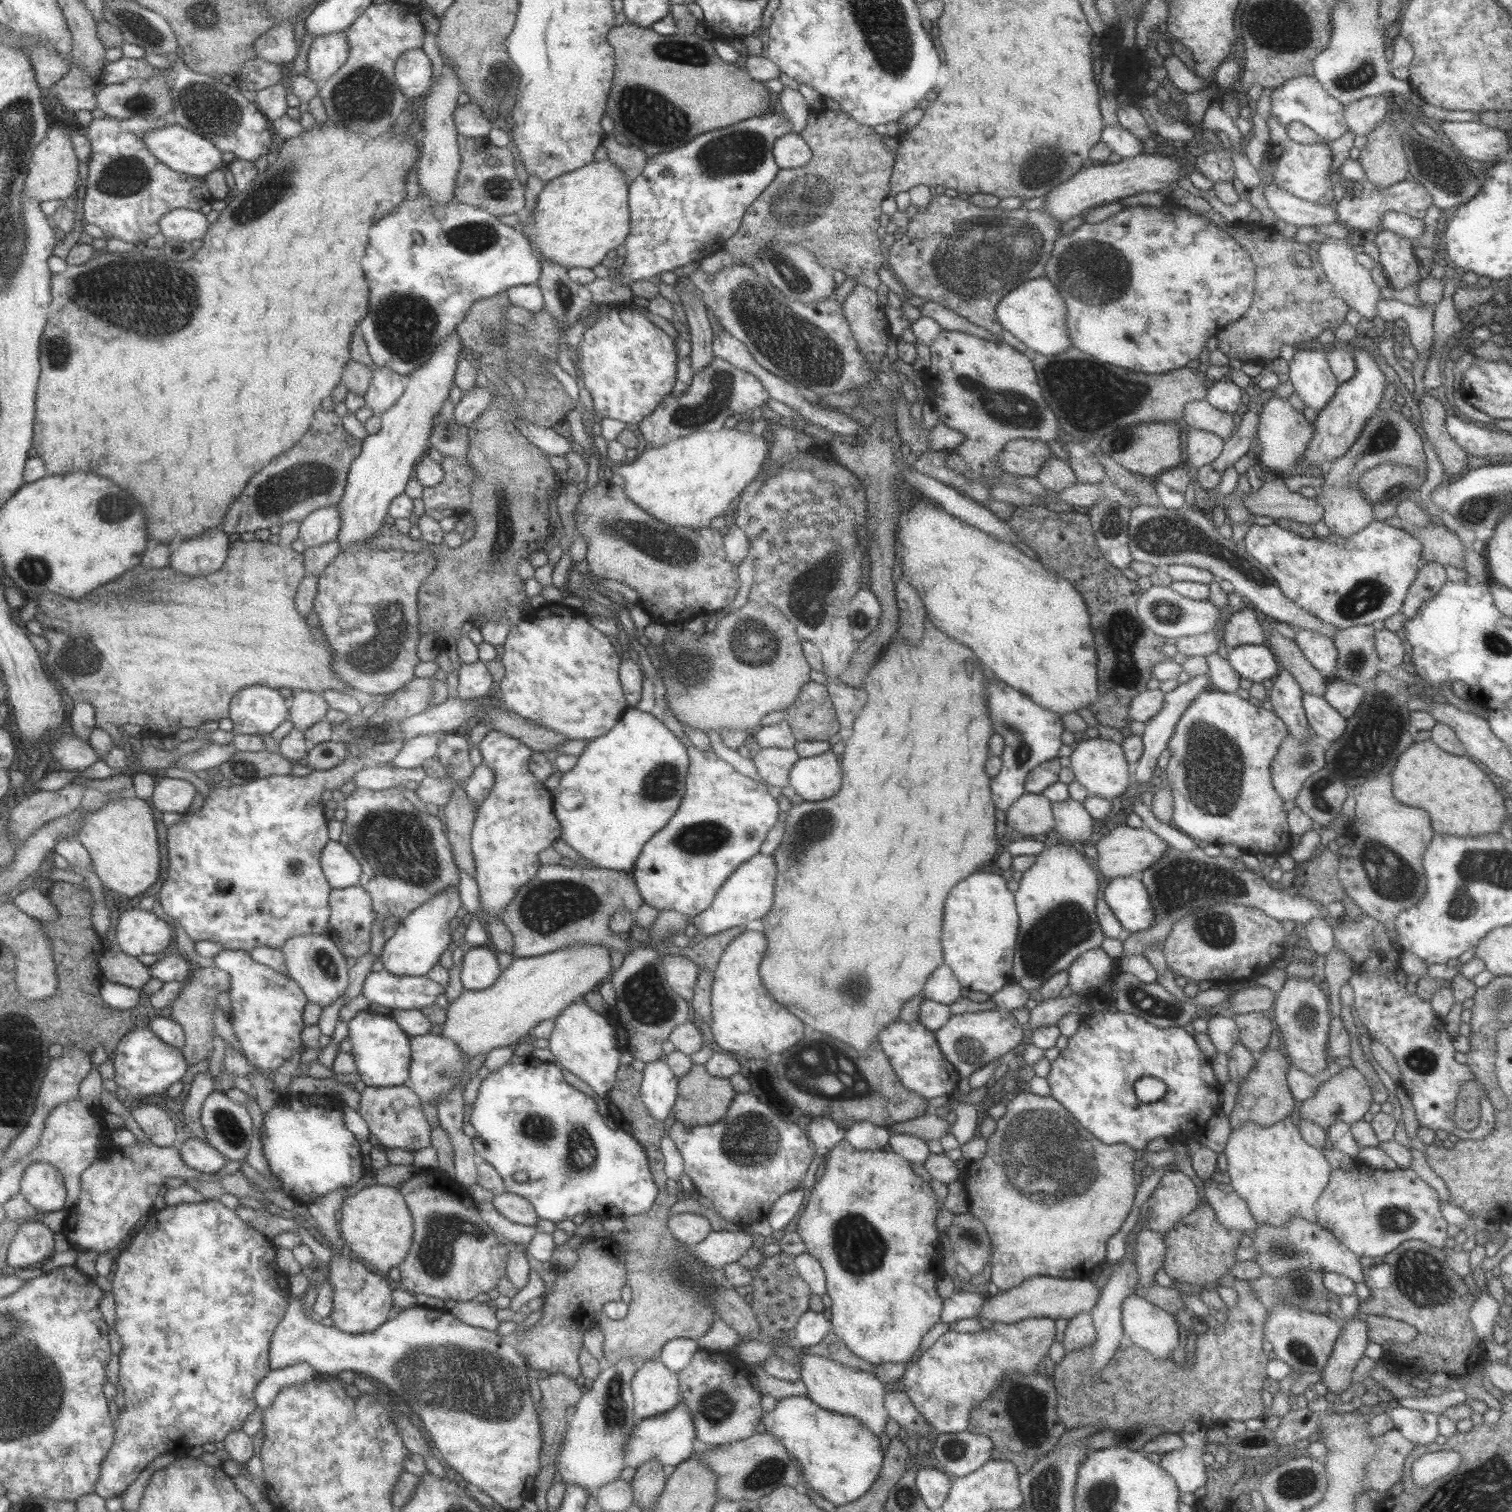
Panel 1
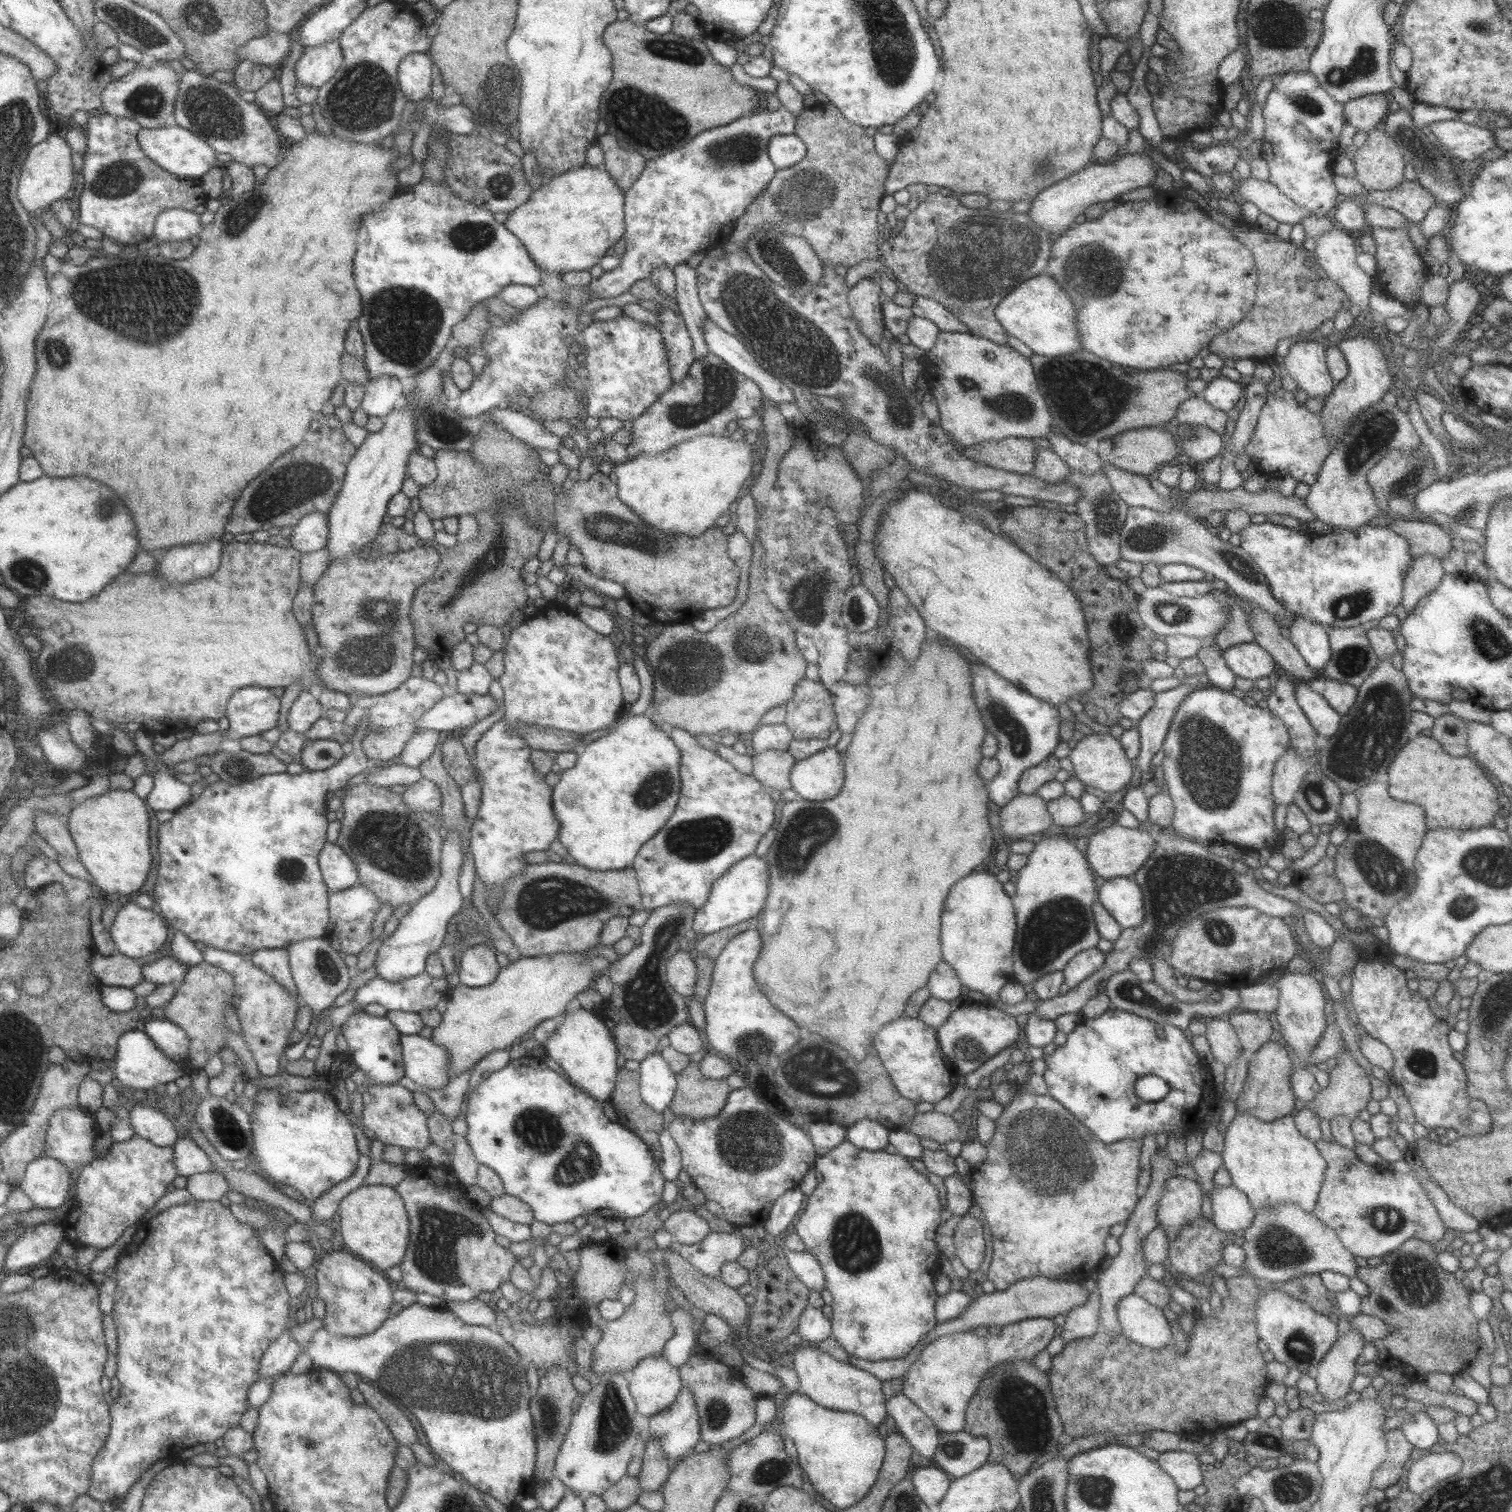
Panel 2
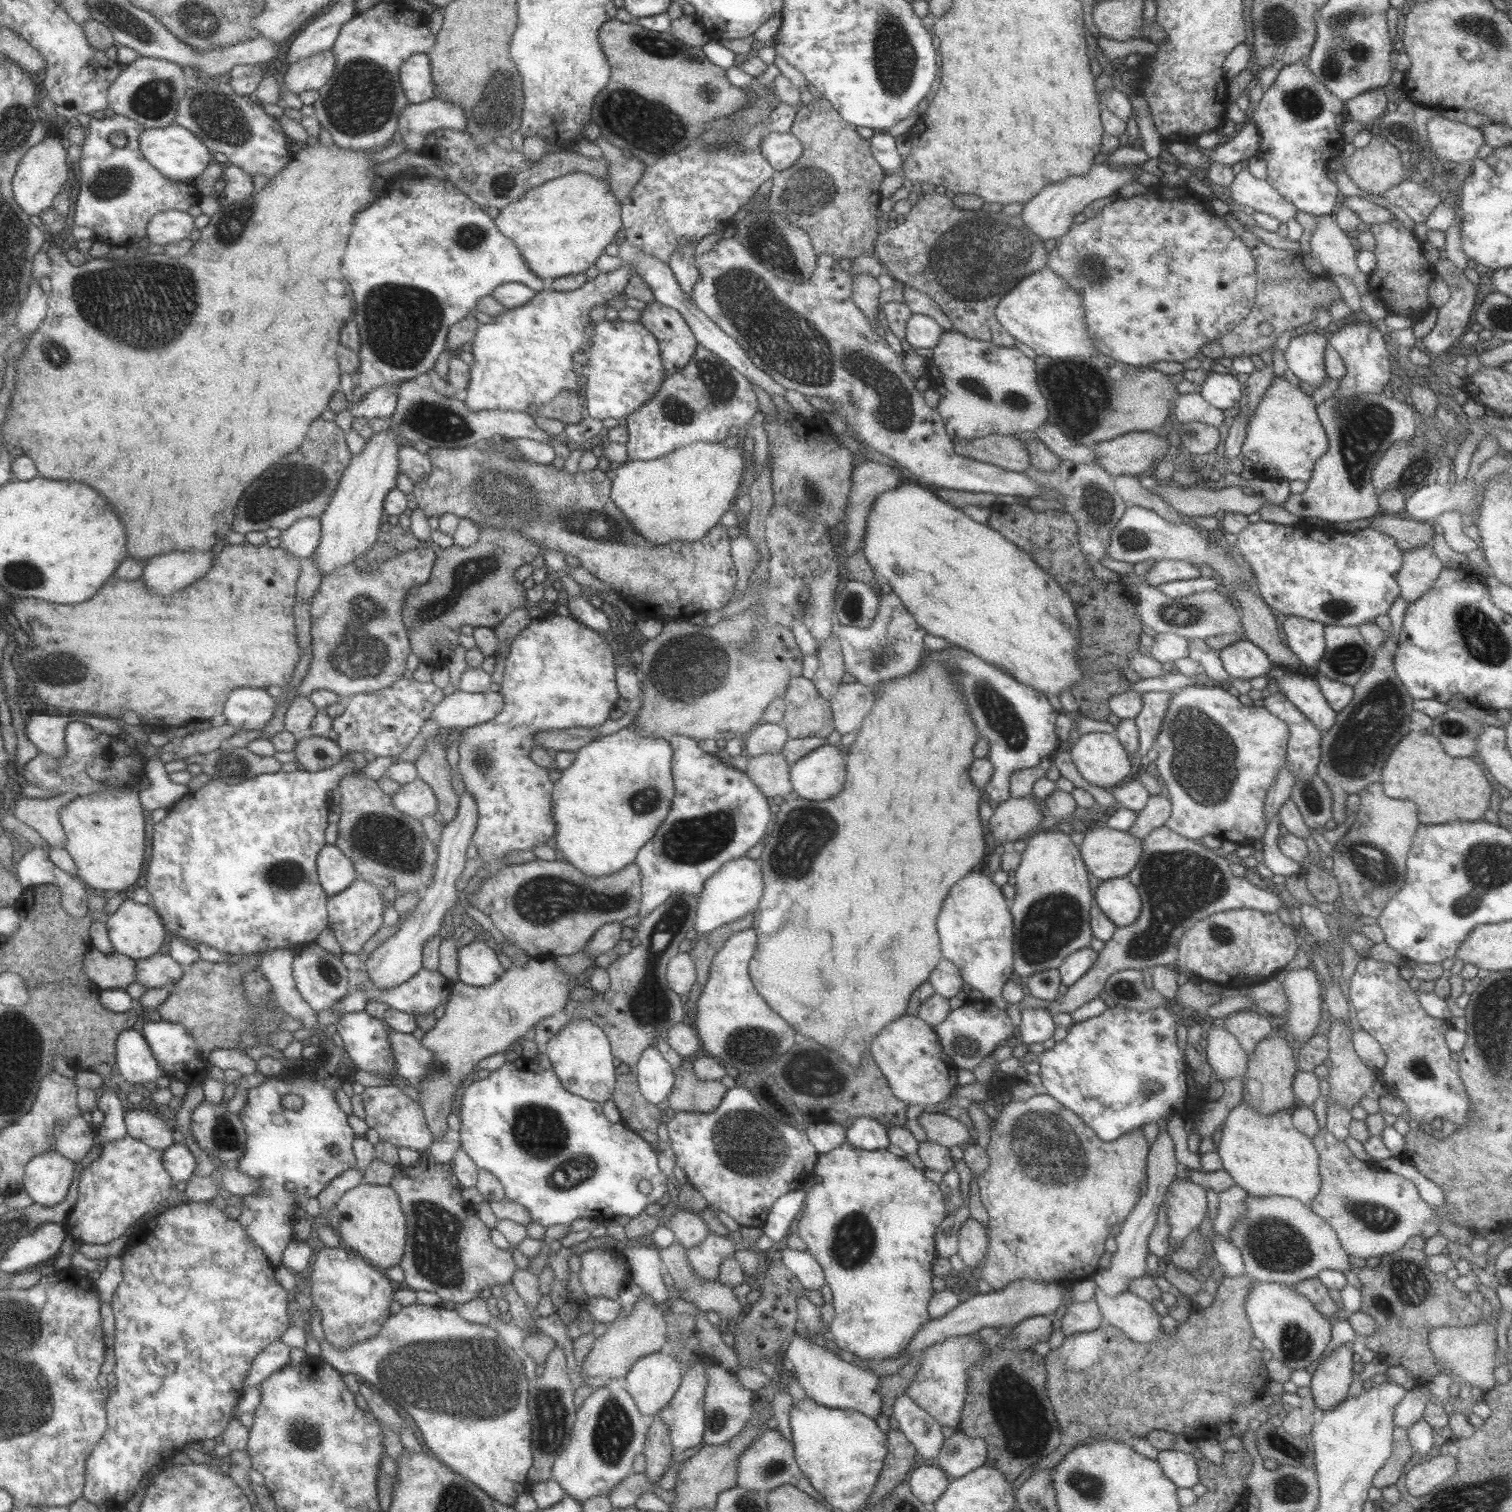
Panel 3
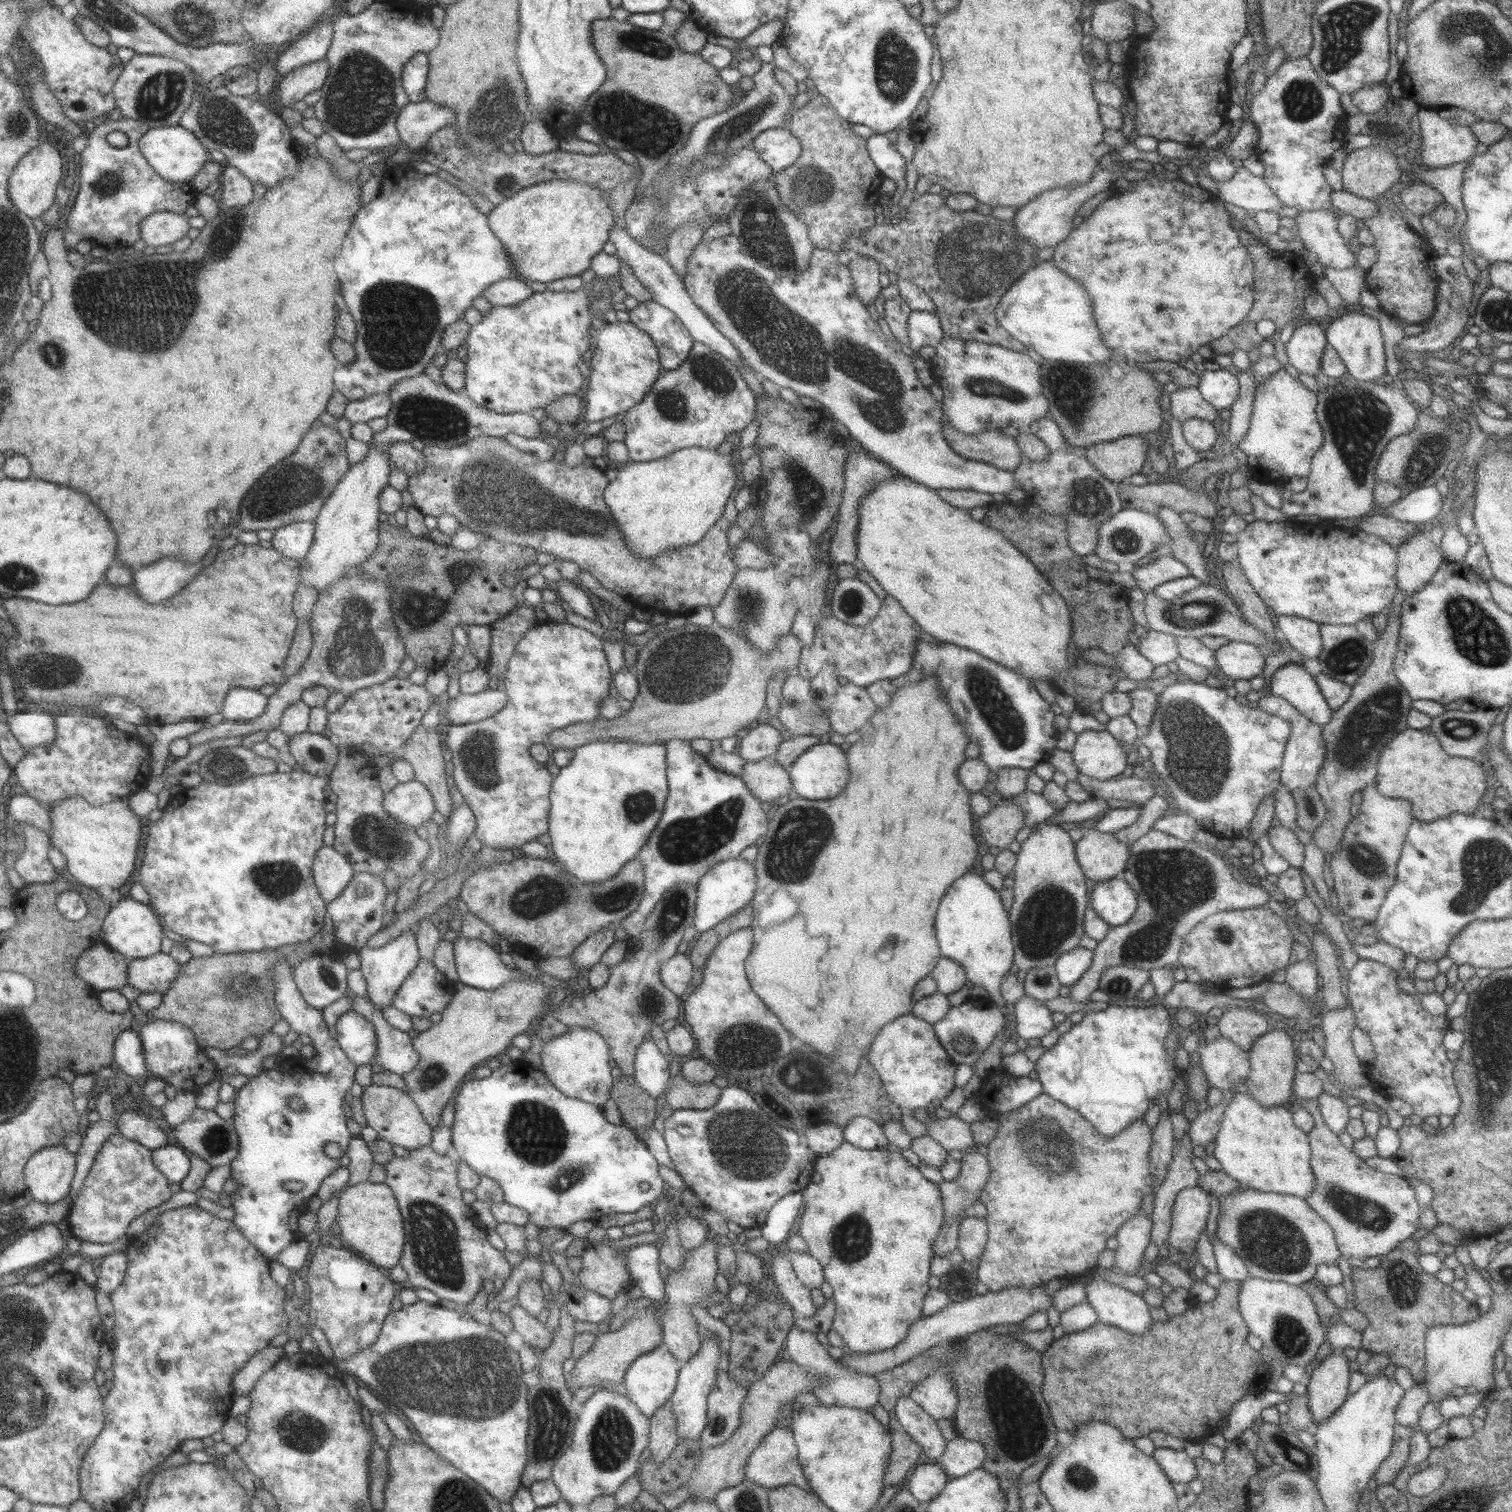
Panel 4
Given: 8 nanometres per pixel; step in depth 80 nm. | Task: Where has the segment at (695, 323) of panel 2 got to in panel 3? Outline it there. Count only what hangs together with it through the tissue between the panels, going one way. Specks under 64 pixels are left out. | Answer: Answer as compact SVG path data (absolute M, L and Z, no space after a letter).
M692 241L686 243L683 247L676 249L670 260L667 262L668 266L674 271L676 280L680 283L684 294L691 298L692 287L699 279L698 269L695 267L694 250L698 242Z

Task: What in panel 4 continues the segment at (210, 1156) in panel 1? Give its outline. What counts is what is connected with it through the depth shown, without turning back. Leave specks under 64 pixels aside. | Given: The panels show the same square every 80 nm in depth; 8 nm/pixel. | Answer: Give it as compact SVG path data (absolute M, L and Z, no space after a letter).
M168 1145L155 1150L154 1160L158 1169L174 1184L183 1184L186 1178L192 1176L191 1154L180 1145Z

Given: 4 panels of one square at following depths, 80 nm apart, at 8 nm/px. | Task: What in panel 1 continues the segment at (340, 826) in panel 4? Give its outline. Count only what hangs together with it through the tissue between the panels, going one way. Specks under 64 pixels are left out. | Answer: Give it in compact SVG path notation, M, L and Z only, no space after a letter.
M358 787L341 806L347 810L347 815L343 820L340 842L361 864L360 886L371 896L376 917L384 916L384 919L387 919L396 916L401 921L438 891L450 885L454 885L458 891L459 868L455 865L453 850L442 828L442 822L436 815L416 809L397 789L375 791Z

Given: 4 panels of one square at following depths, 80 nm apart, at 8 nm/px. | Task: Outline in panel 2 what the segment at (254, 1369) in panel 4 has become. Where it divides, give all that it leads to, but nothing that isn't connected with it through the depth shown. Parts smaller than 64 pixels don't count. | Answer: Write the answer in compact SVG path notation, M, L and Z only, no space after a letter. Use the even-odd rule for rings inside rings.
M418 1302L403 1307L398 1316L387 1319L372 1334L341 1338L322 1327L314 1331L310 1343L304 1347L300 1347L289 1333L293 1326L302 1322L302 1316L295 1318L295 1324L291 1324L291 1328L287 1328L279 1339L271 1344L269 1351L261 1360L259 1373L262 1379L287 1372L298 1353L306 1351L311 1356L314 1366L339 1372L340 1375L344 1372L354 1372L381 1392L384 1390L384 1395L390 1400L406 1404L406 1412L410 1412L410 1416L416 1416L420 1421L434 1454L440 1456L454 1473L462 1475L478 1490L493 1495L496 1500L514 1510L525 1496L533 1496L538 1486L534 1476L536 1460L534 1424L529 1407L533 1391L525 1379L526 1366L520 1364L519 1353L512 1344L504 1341L499 1331L494 1332L485 1326L466 1324L445 1306L429 1307ZM512 1384L518 1386L518 1394L510 1396L506 1390Z

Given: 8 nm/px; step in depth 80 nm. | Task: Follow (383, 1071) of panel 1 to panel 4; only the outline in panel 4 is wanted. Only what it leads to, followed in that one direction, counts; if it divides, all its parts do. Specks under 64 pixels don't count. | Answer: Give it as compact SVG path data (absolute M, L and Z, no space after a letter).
M352 1010L343 1012L335 1024L337 1042L357 1066L374 1066L378 1041L373 1024Z

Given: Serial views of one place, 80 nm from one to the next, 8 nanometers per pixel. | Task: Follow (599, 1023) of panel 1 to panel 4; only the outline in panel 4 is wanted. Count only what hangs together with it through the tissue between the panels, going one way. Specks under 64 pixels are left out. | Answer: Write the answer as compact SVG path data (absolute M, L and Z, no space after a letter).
M570 1028L568 1033L545 1042L540 1070L562 1095L603 1106L611 1099L611 1088L616 1080L611 1074L610 1052L600 1033L587 1028Z

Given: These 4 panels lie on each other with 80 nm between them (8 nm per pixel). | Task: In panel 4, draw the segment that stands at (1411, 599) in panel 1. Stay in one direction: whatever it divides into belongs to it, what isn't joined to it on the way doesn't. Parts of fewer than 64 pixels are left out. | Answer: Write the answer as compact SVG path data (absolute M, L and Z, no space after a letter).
M1416 531L1400 546L1398 552L1397 586L1406 596L1422 590L1443 562L1443 554L1423 531Z

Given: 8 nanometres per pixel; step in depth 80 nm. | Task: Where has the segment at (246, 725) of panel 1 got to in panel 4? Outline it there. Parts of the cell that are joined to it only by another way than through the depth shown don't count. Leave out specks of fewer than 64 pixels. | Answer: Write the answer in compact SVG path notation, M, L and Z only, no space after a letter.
M234 688L225 700L225 710L222 712L230 721L249 721L257 719L270 708L271 697L250 688Z

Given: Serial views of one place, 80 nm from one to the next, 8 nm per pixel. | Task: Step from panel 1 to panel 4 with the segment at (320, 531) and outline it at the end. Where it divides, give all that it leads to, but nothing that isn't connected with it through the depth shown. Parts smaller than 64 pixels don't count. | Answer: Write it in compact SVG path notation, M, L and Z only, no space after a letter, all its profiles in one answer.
M300 521L278 528L271 542L278 553L301 561L308 555L315 534L314 521Z

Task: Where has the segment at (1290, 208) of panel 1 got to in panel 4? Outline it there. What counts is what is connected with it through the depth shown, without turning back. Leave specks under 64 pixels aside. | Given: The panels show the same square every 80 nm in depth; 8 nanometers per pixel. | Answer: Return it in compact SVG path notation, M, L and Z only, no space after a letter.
M1246 167L1239 168L1233 177L1225 181L1216 181L1217 197L1234 206L1244 209L1248 214L1260 210L1272 210L1280 214L1284 208L1283 202L1272 192L1261 176L1256 176Z

